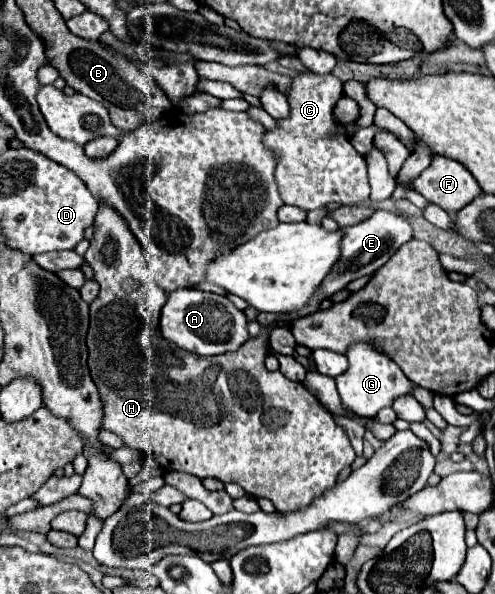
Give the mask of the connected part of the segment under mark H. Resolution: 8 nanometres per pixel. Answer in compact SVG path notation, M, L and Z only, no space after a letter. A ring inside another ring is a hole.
M99 202L99 212L95 216L93 230L95 232L91 238L91 246L85 252L85 260L95 270L95 280L99 282L101 292L91 302L91 324L89 324L89 332L87 332L87 350L89 350L89 370L91 370L93 382L99 388L101 402L103 402L103 428L121 436L125 446L137 448L143 454L151 456L167 472L177 470L177 472L187 472L187 474L199 476L201 480L203 478L219 478L225 484L235 482L241 488L245 488L247 494L251 494L255 498L271 500L279 512L293 512L293 508L305 508L305 504L309 504L309 500L313 500L313 496L321 496L321 492L325 492L325 488L333 488L337 474L343 468L349 468L355 460L355 452L351 448L351 442L349 442L345 428L335 422L335 418L321 406L321 402L301 382L289 380L285 374L269 372L265 368L265 358L269 354L267 352L269 334L279 327L290 329L289 322L271 322L267 326L261 326L259 336L249 338L237 352L225 352L225 354L203 358L203 356L197 356L193 352L181 350L179 346L167 342L159 332L159 314L161 314L163 304L167 302L167 292L163 292L163 288L157 288L157 284L153 284L153 280L149 280L149 266L145 264L145 254L141 252L141 244L137 244L137 236L133 236L133 232L129 232L129 224L125 224L125 218L115 208L109 208L109 204Z

